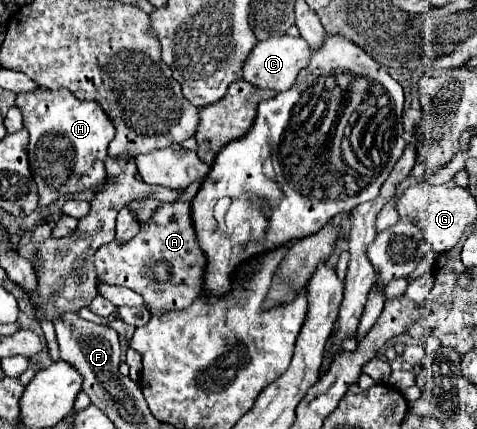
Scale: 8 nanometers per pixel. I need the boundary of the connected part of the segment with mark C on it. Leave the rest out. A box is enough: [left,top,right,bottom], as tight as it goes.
[243,34,311,92]

